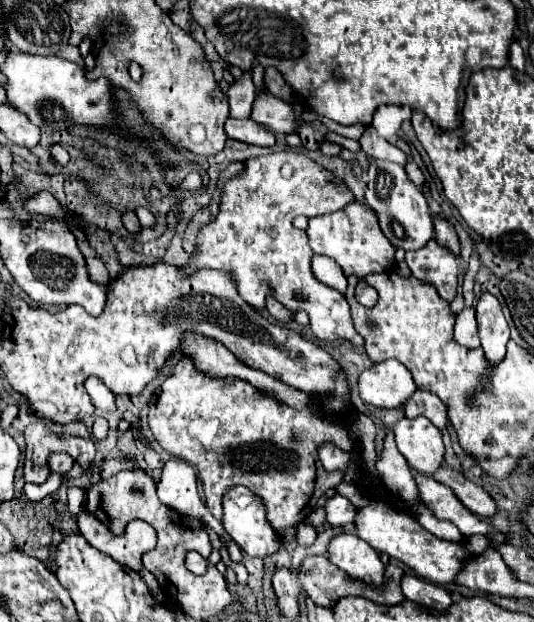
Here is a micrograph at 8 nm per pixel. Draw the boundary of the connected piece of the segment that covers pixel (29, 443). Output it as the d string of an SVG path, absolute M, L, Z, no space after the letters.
M36 421L32 425L26 427L24 431L24 439L26 439L26 459L24 459L24 481L28 483L44 483L50 475L48 469L48 455L54 451L64 451L68 455L74 457L74 461L78 465L82 465L84 471L88 471L92 467L96 449L94 449L94 439L92 435L88 435L88 429L84 423L74 421L74 423L66 423L66 425L58 425L52 421Z

